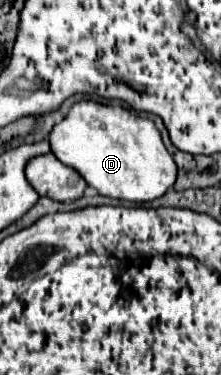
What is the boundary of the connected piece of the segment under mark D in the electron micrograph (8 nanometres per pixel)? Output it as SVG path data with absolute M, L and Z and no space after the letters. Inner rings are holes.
M97 100L75 102L69 114L53 126L47 140L53 156L71 166L101 196L149 202L163 196L177 176L177 164L167 152L155 122L123 106L101 104Z

